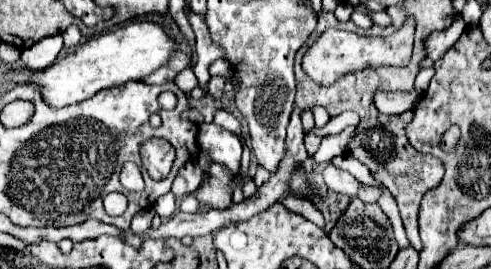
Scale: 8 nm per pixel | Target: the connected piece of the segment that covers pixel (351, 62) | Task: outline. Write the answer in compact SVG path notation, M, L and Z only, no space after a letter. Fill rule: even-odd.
M412 18L406 20L404 28L396 30L392 36L364 37L353 32L329 28L318 36L314 44L308 46L302 58L302 70L318 84L334 84L344 72L354 72L368 66L404 66L410 60L414 42Z

